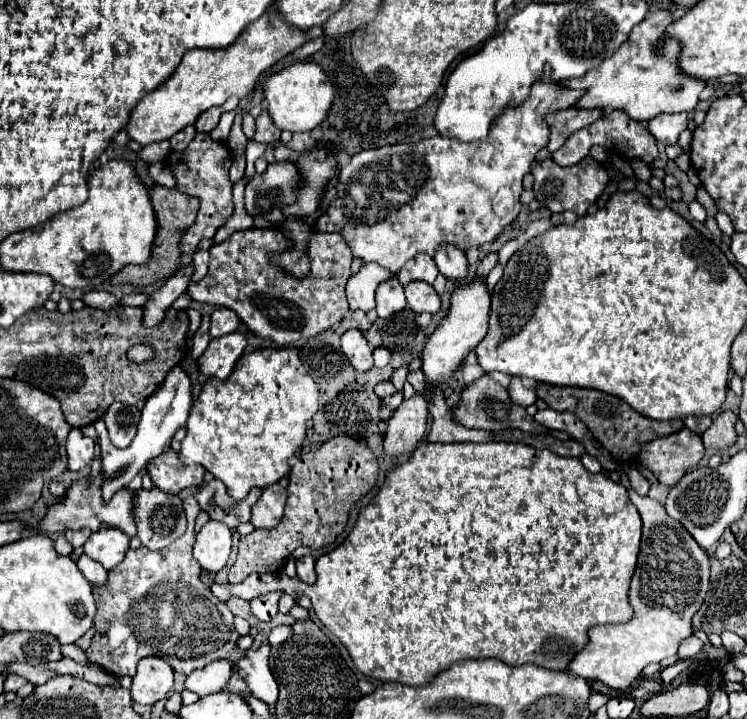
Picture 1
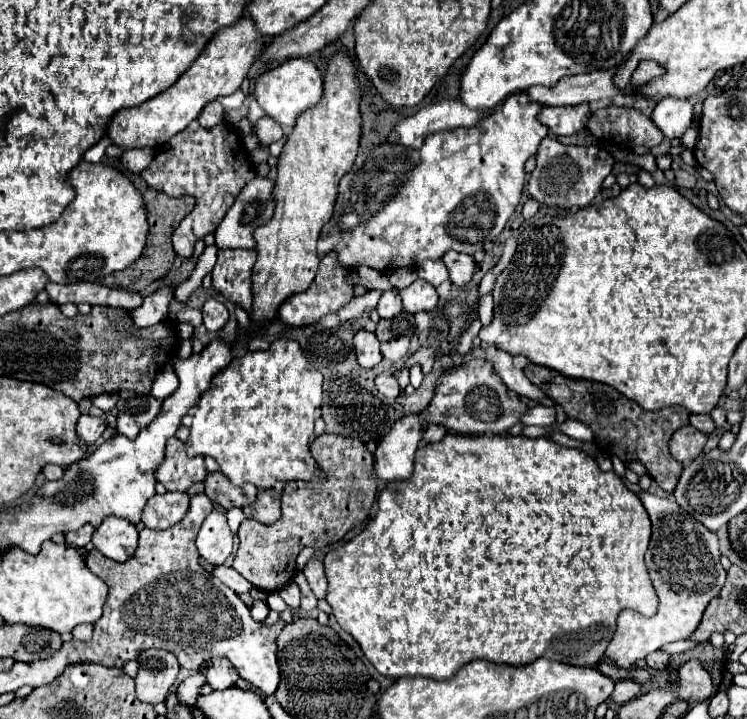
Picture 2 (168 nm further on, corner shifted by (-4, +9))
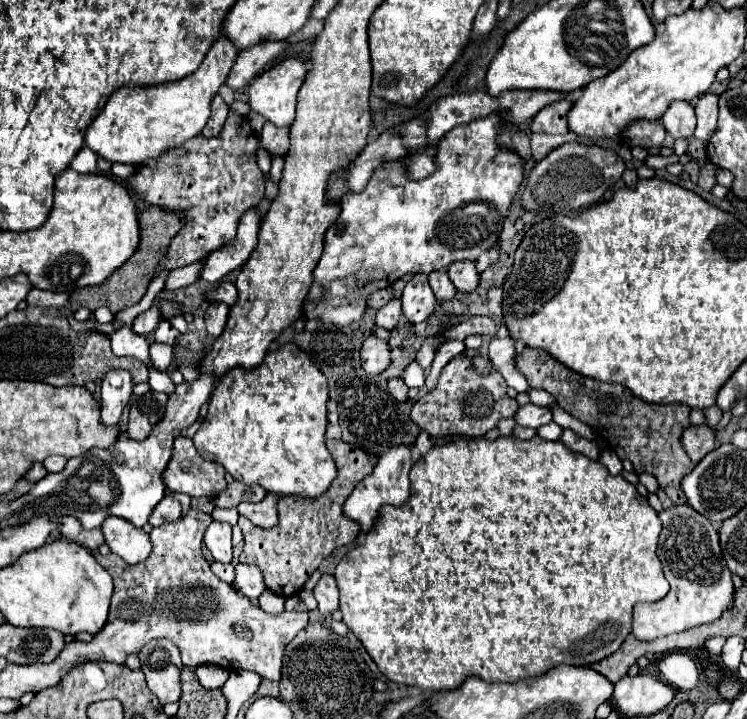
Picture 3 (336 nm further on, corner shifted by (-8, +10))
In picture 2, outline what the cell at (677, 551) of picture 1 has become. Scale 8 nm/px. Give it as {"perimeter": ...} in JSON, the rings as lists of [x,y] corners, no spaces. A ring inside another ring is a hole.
{"perimeter":[[[640,491],[640,501],[646,507],[652,521],[652,539],[646,551],[648,575],[654,581],[654,591],[658,595],[658,611],[654,617],[642,617],[636,611],[622,611],[618,615],[616,633],[610,639],[610,645],[604,657],[624,669],[632,669],[638,659],[646,659],[656,649],[688,639],[710,603],[712,597],[720,591],[726,581],[726,571],[720,565],[718,537],[700,525],[692,515],[684,513],[672,497],[656,497],[648,491]]]}

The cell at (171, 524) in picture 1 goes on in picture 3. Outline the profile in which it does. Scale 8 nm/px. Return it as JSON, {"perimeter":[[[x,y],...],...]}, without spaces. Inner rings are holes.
{"perimeter":[[[166,496],[160,500],[160,504],[154,508],[152,516],[150,516],[150,524],[152,526],[162,526],[166,522],[174,522],[176,518],[180,518],[180,512],[182,512],[182,506],[176,498],[172,496]]]}

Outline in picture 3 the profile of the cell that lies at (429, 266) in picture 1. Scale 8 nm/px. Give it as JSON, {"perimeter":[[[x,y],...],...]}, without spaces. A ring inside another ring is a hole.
{"perimeter":[[[436,270],[436,272],[430,274],[430,288],[432,288],[438,302],[452,300],[454,294],[456,294],[454,284],[452,284],[452,280],[448,278],[448,274],[444,270]]]}

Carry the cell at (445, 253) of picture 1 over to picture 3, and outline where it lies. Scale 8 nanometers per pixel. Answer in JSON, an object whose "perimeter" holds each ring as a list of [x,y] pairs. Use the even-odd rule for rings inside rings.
{"perimeter":[[[456,262],[448,266],[448,276],[458,292],[472,292],[478,286],[478,270],[474,262]]]}

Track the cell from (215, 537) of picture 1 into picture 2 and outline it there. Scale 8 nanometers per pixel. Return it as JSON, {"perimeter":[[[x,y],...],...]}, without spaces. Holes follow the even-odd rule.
{"perimeter":[[[212,509],[212,513],[200,527],[196,547],[208,563],[222,565],[232,553],[232,539],[234,533],[228,527],[226,515],[218,509]]]}

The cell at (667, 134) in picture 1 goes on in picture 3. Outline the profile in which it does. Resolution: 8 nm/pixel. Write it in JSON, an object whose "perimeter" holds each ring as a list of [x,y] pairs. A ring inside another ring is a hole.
{"perimeter":[[[672,102],[662,116],[662,124],[674,138],[692,138],[696,128],[694,106],[690,102]]]}

